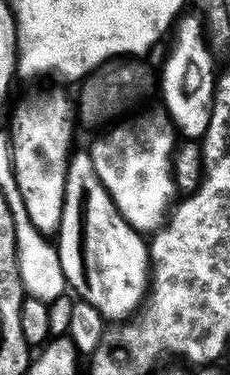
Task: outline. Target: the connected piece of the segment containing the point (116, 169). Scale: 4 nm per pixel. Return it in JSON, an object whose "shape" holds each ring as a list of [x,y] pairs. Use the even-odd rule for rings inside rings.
{"shape":[[[165,108],[141,113],[134,115],[139,117],[131,116],[107,128],[101,134],[103,137],[88,150],[88,156],[94,164],[96,176],[110,193],[123,219],[139,233],[153,235],[167,224],[168,214],[175,204],[174,154],[180,137]]]}

